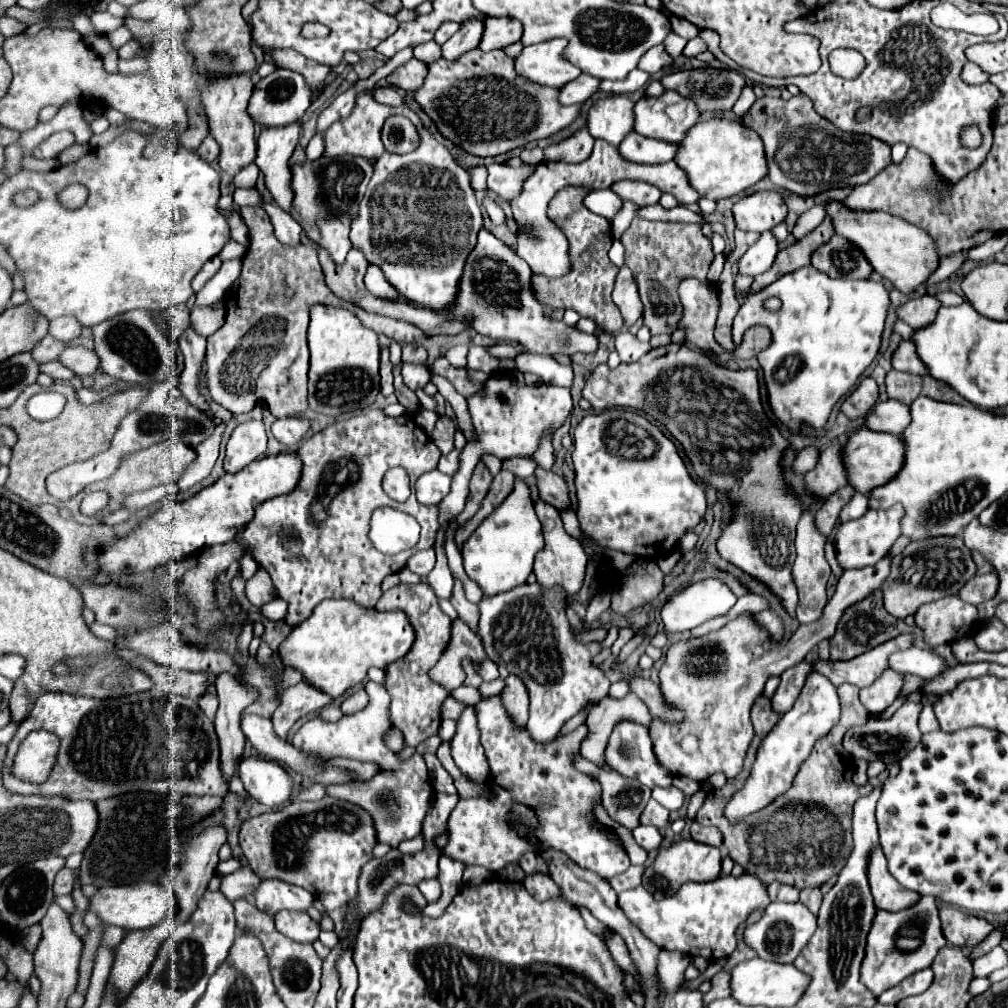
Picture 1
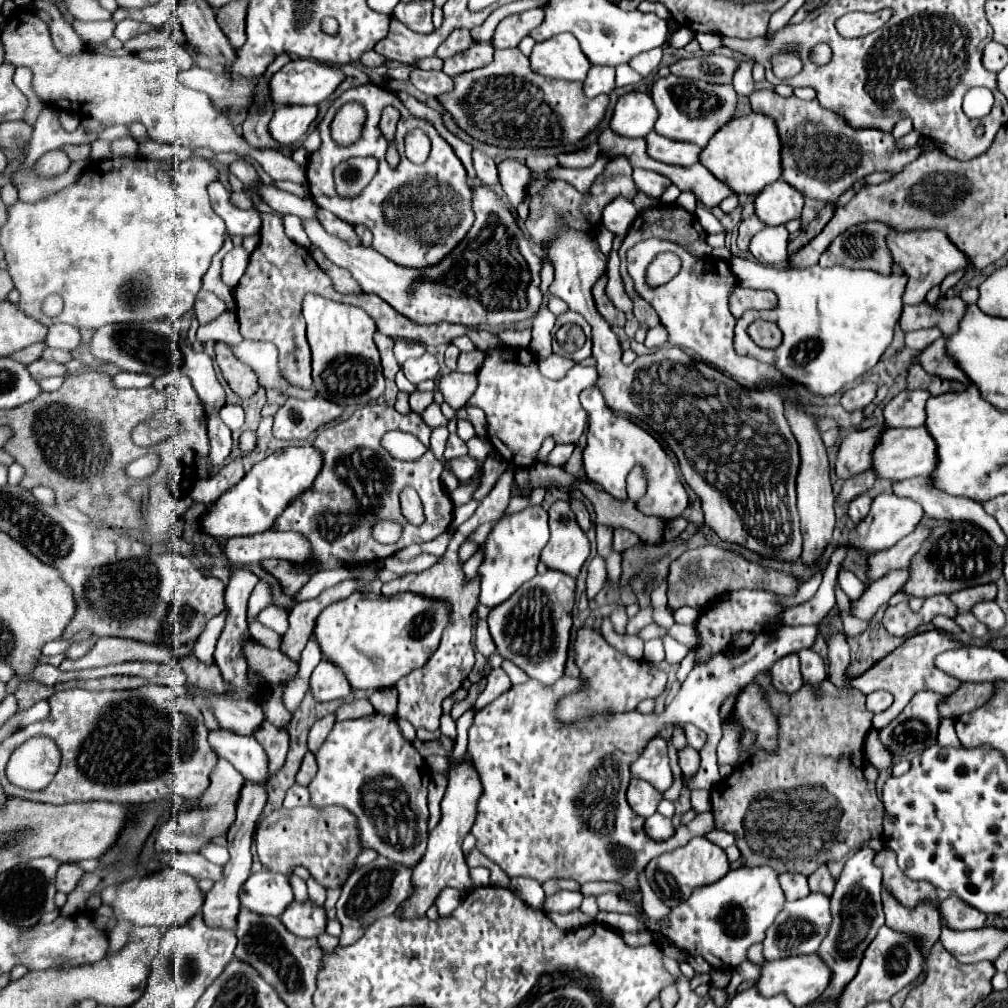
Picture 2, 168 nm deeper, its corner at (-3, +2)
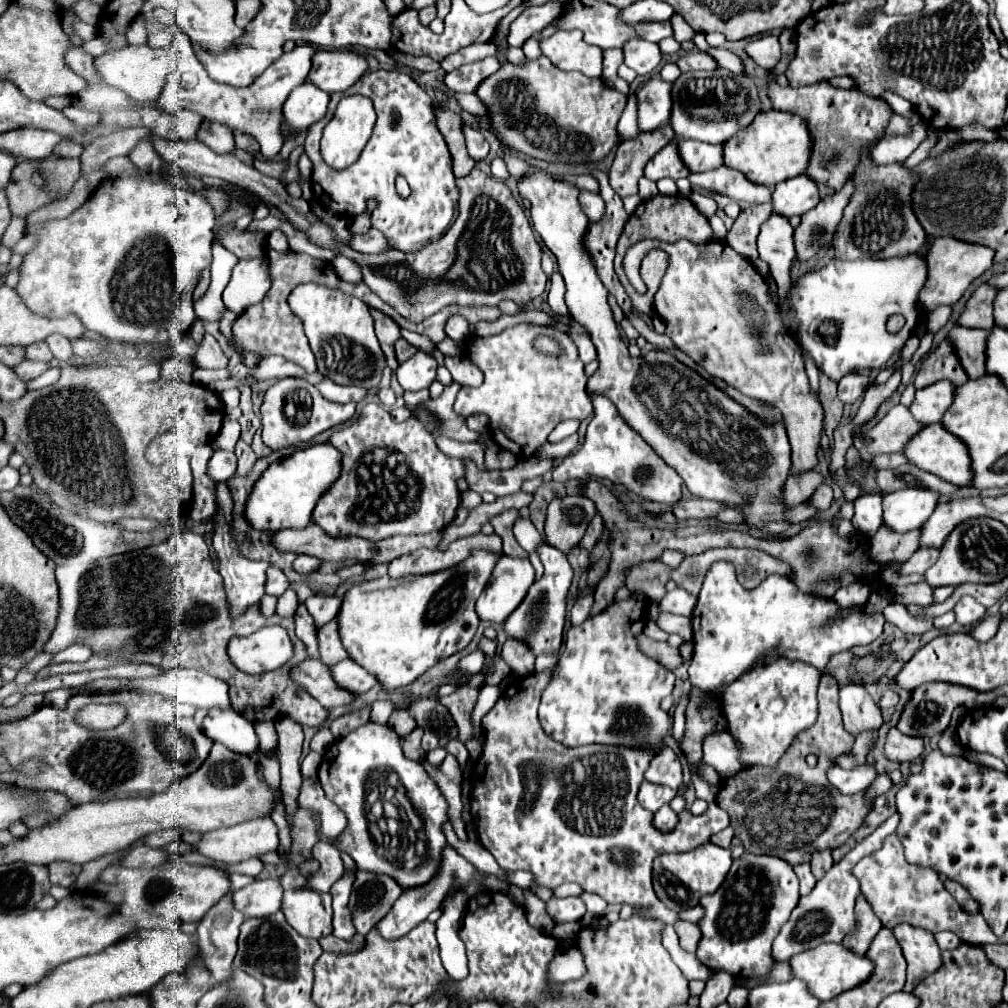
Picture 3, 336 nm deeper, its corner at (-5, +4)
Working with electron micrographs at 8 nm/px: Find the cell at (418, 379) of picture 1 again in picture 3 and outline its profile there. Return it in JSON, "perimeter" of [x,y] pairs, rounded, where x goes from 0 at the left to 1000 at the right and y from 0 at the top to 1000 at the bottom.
{"perimeter":[[[416,347],[404,359],[396,361],[396,365],[392,367],[392,373],[400,387],[414,389],[428,383],[428,379],[432,377],[432,367],[434,367],[434,357]]]}

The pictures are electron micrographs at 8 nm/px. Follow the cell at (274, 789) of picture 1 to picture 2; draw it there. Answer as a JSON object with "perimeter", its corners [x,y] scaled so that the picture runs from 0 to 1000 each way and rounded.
{"perimeter":[[[217,722],[209,724],[207,738],[217,750],[227,754],[243,774],[263,776],[267,772],[265,748],[251,730],[235,730]]]}

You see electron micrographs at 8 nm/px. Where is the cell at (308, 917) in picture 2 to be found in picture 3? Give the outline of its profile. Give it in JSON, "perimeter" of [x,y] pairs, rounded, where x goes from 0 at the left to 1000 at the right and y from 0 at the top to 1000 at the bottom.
{"perimeter":[[[307,881],[283,883],[279,905],[299,929],[316,933],[330,925],[328,887],[318,887]]]}

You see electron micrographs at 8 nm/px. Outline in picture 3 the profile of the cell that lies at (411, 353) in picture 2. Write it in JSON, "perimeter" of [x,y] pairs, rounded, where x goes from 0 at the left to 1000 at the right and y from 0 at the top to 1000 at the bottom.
{"perimeter":[[[396,335],[396,337],[392,339],[392,353],[394,353],[394,359],[396,359],[396,361],[402,359],[402,357],[406,357],[412,349],[414,349],[414,345],[408,343],[408,341],[406,341],[404,337],[400,337],[400,335]]]}

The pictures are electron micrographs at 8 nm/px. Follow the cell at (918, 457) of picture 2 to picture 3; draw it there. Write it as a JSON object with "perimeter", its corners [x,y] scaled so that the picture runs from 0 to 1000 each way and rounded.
{"perimeter":[[[934,419],[918,423],[912,429],[912,433],[908,433],[906,437],[900,438],[896,448],[900,450],[900,454],[906,460],[910,460],[918,468],[924,468],[924,470],[928,470],[943,480],[949,480],[949,482],[963,480],[963,452],[959,448],[959,442],[951,435],[943,433],[943,429],[939,429]]]}

